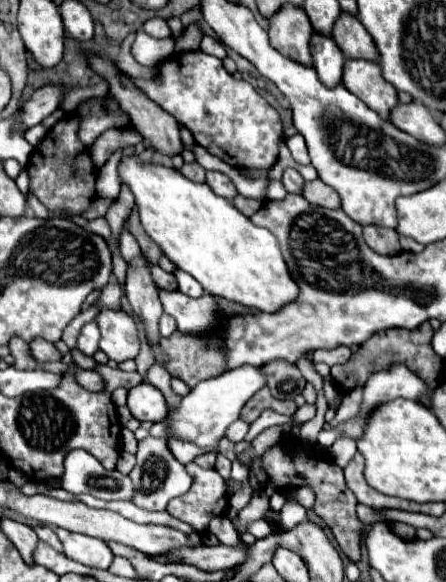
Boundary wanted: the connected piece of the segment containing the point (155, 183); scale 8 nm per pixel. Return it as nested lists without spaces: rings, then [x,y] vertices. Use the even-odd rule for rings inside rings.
[[[136,153],[120,159],[118,175],[120,175],[120,181],[130,187],[136,199],[136,207],[138,207],[138,215],[144,231],[150,235],[150,239],[156,245],[160,245],[164,255],[178,269],[190,273],[204,287],[204,291],[242,303],[246,307],[256,307],[264,313],[266,311],[276,313],[284,303],[294,301],[294,297],[298,295],[298,285],[288,273],[288,267],[282,259],[276,237],[268,229],[256,227],[228,199],[216,195],[210,189],[210,185],[194,183],[174,167],[164,167],[160,163],[142,163]]]

